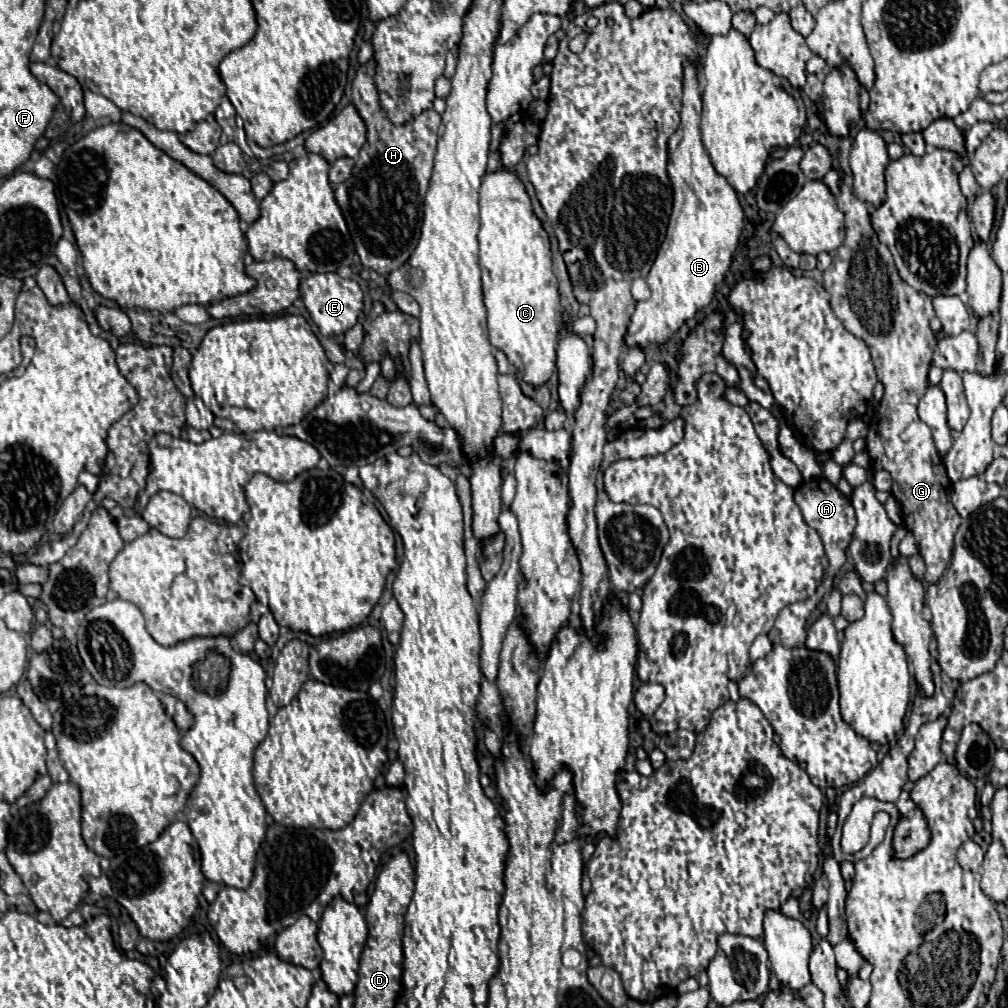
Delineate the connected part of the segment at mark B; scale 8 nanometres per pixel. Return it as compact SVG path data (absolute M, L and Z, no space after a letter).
M687 62L681 126L669 140L667 172L673 182L673 212L669 218L667 236L647 276L651 298L637 302L625 334L625 344L629 348L645 348L647 344L667 342L687 320L695 318L701 308L711 304L717 286L723 282L725 272L731 266L731 258L739 246L739 236L743 230L745 216L737 194L727 180L715 172L701 142L701 94L695 74L695 66Z

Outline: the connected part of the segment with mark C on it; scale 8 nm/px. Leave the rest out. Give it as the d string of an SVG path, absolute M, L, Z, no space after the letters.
M507 170L483 176L479 206L479 264L483 274L489 342L505 352L507 360L527 384L539 388L547 384L555 372L555 346L559 336L559 288L551 270L549 238L533 214L523 184Z

